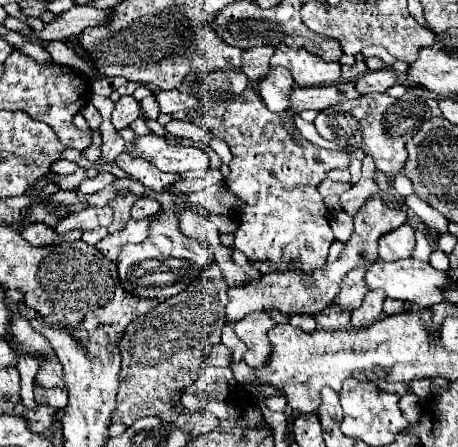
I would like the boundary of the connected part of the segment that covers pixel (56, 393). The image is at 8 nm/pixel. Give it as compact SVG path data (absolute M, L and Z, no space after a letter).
M37 383L33 385L33 391L35 391L35 399L39 403L49 403L51 407L55 409L61 409L67 405L67 393L65 389L59 389L59 387L53 387L53 389L41 389Z

